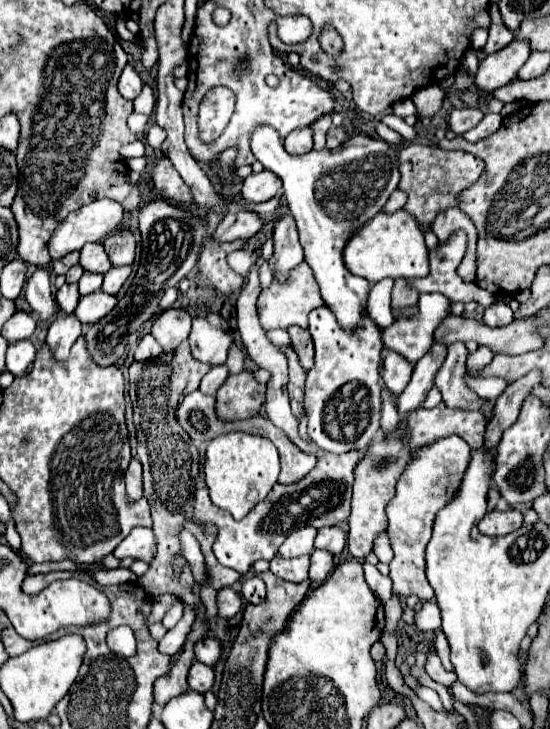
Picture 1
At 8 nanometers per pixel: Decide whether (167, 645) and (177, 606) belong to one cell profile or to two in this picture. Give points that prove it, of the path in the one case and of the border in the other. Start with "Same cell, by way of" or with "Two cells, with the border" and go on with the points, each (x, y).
Two cells, with the border (168, 630), (172, 629), (172, 627), (175, 627), (178, 624), (178, 621), (182, 619), (184, 614), (184, 603)

